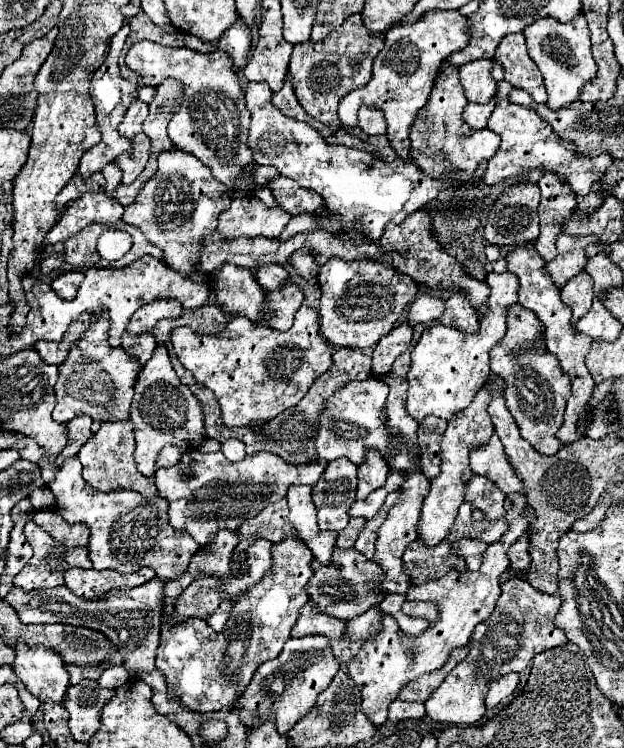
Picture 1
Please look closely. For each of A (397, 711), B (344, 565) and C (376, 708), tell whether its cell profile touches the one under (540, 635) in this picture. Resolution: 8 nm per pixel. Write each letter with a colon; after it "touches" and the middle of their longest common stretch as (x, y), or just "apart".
A: touches (425, 709)
B: apart
C: touches (488, 616)

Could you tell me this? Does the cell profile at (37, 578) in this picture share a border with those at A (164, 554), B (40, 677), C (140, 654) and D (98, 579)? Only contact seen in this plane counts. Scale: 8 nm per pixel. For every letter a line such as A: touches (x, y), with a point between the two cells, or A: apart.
A: touches (89, 556)
B: apart
C: touches (37, 588)
D: touches (72, 568)

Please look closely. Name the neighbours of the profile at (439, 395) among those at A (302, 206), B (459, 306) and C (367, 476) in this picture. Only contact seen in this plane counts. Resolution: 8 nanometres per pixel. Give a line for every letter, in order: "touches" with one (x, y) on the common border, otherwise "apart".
A: apart
B: touches (465, 332)
C: apart

